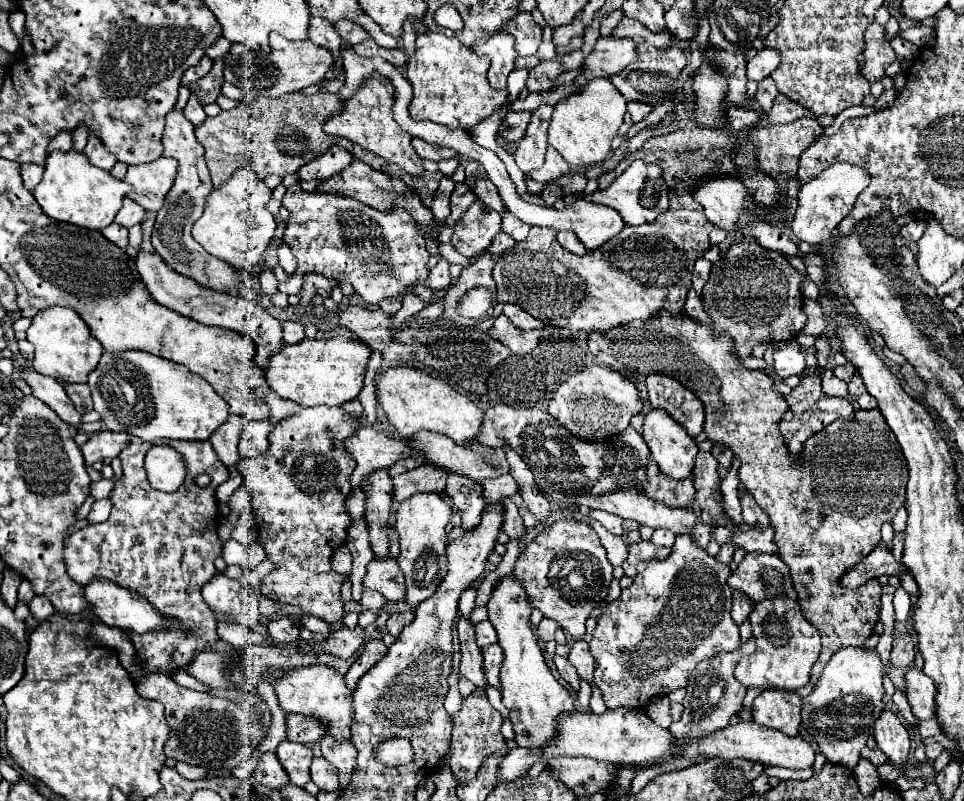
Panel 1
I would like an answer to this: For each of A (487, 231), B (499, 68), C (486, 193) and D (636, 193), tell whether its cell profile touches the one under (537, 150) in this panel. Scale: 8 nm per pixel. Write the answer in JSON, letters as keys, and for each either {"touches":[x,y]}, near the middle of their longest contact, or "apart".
{"A":"apart","B":"apart","C":"apart","D":"apart"}

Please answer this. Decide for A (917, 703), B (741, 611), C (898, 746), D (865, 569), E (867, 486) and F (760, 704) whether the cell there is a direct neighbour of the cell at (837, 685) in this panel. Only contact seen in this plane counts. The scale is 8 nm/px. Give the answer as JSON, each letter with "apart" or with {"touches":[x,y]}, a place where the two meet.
{"A":"apart","B":"apart","C":{"touches":[876,720]},"D":"apart","E":{"touches":[832,656]},"F":{"touches":[801,714]}}

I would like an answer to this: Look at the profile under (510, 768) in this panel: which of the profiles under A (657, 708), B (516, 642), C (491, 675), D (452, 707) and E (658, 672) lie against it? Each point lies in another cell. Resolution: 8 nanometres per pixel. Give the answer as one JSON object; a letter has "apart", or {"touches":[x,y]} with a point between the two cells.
{"A":{"touches":[652,721]},"B":{"touches":[553,736]},"C":"apart","D":"apart","E":{"touches":[626,707]}}

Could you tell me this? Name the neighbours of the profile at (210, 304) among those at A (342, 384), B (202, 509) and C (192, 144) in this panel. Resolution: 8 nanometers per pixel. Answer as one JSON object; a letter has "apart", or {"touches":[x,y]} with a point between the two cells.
{"A":{"touches":[271,354]},"B":"apart","C":{"touches":[192,278]}}

